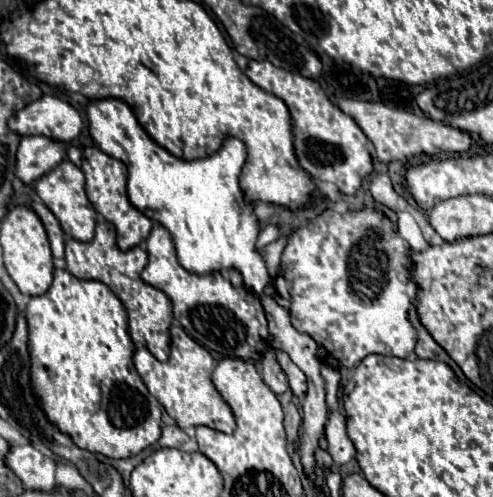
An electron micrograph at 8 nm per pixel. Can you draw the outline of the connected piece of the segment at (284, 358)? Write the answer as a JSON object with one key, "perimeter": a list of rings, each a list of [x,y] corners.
{"perimeter":[[[275,350],[275,356],[277,356],[277,362],[281,364],[283,372],[285,372],[287,378],[289,378],[291,392],[293,392],[293,394],[295,394],[295,392],[305,392],[305,390],[307,390],[307,378],[305,378],[305,374],[293,364],[293,360],[291,360],[285,352]]]}

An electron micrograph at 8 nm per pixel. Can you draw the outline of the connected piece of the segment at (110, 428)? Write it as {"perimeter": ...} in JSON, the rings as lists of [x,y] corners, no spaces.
{"perimeter":[[[55,270],[53,274],[53,284],[51,288],[43,294],[43,296],[33,296],[27,304],[27,310],[25,310],[25,316],[27,316],[27,324],[29,324],[29,348],[31,348],[31,384],[33,384],[33,390],[35,394],[39,396],[41,400],[41,406],[47,414],[47,418],[61,430],[61,432],[67,432],[73,442],[83,448],[83,450],[89,450],[89,452],[97,452],[97,454],[103,454],[107,458],[129,458],[129,456],[135,456],[139,454],[143,448],[151,446],[153,442],[159,440],[161,436],[161,404],[157,402],[155,396],[149,394],[147,386],[143,384],[141,376],[137,374],[135,366],[133,366],[133,350],[135,350],[135,344],[127,332],[127,310],[123,308],[121,300],[103,284],[103,282],[97,282],[97,280],[79,280],[75,276],[71,276],[67,270]]]}

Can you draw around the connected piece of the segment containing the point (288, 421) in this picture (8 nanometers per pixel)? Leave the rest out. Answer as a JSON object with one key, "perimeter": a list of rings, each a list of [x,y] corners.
{"perimeter":[[[293,402],[285,404],[285,432],[287,432],[287,440],[289,440],[291,444],[297,442],[299,426],[301,426],[301,414],[299,414],[299,408],[297,408]]]}

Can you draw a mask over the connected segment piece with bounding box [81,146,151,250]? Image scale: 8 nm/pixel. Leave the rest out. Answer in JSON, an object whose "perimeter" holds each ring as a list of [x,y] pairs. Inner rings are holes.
{"perimeter":[[[91,146],[83,150],[81,170],[85,174],[85,192],[89,202],[99,214],[105,216],[105,220],[115,224],[119,248],[129,250],[137,246],[141,240],[145,240],[151,232],[151,220],[143,212],[139,212],[127,198],[127,166],[121,160],[105,154],[97,146]]]}

